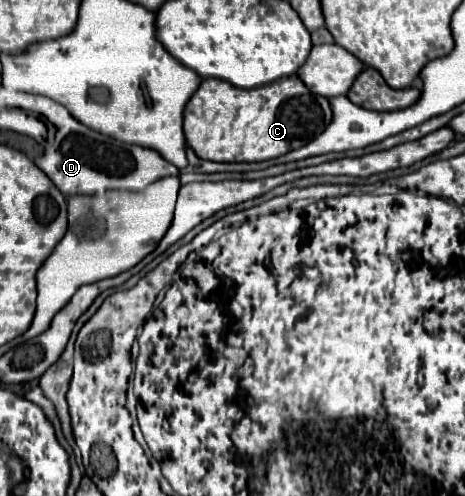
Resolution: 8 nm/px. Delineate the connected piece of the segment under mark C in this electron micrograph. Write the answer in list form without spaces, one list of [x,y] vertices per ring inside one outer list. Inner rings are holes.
[[[297,75],[257,89],[239,89],[221,79],[203,79],[183,111],[187,145],[197,157],[221,163],[265,161],[299,149],[331,121],[329,101],[311,93]]]

